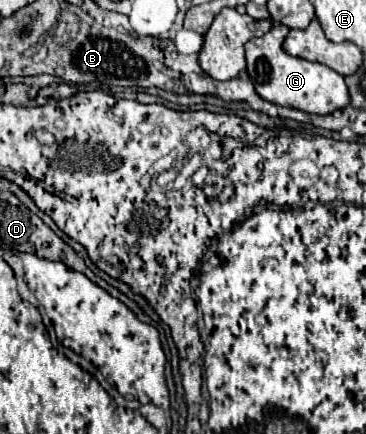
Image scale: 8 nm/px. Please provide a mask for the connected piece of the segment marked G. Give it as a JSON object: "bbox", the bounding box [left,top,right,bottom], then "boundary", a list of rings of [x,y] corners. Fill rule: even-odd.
{"bbox":[245,24,349,114],"boundary":[[[273,24],[273,28],[265,36],[253,38],[245,44],[247,72],[257,94],[267,102],[297,108],[309,114],[331,114],[335,110],[345,108],[349,104],[349,92],[343,82],[343,76],[325,64],[285,54],[281,44],[287,32],[289,32],[287,26]]]}

